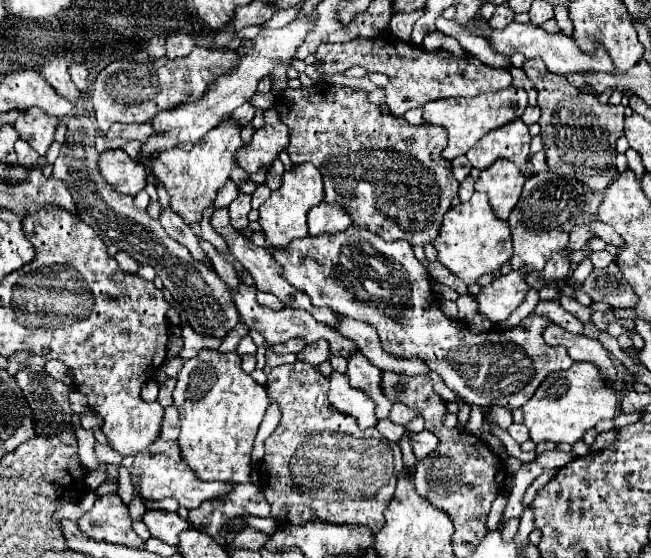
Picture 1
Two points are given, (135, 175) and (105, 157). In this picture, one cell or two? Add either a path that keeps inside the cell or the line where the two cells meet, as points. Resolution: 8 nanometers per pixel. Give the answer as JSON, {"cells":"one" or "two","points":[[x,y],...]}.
{"cells":"one","points":[[117,174]]}

